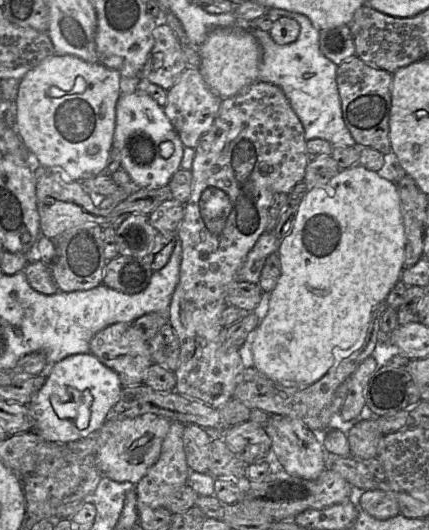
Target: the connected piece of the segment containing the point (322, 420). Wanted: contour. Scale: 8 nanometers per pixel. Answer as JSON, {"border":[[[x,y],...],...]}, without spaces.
{"border":[[[385,301],[373,308],[363,345],[315,383],[310,385],[300,385],[295,382],[280,383],[266,377],[252,366],[244,369],[233,397],[239,399],[249,409],[260,409],[270,415],[287,416],[302,422],[315,433],[323,433],[328,428],[333,414],[335,414],[331,412],[331,403],[336,389],[354,373],[366,358],[372,355],[376,344],[379,342],[380,322],[387,308]]]}

